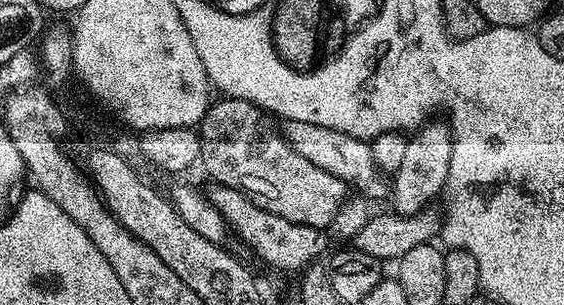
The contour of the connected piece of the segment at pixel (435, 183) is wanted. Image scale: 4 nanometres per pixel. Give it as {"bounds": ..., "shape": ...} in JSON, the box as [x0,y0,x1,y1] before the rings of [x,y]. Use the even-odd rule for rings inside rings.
{"bounds":[392,121,454,214],"shape":[[[427,121],[407,137],[408,148],[398,171],[392,175],[395,214],[415,214],[427,209],[434,197],[441,195],[448,180],[448,164],[452,164],[454,131],[445,121]]]}

